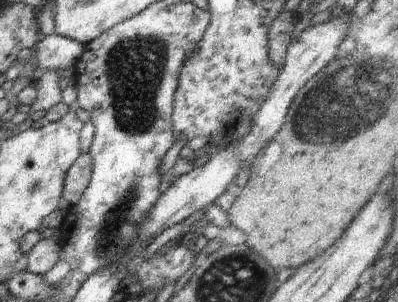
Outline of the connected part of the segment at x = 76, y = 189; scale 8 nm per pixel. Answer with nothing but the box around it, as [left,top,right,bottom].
[61,152,92,207]

